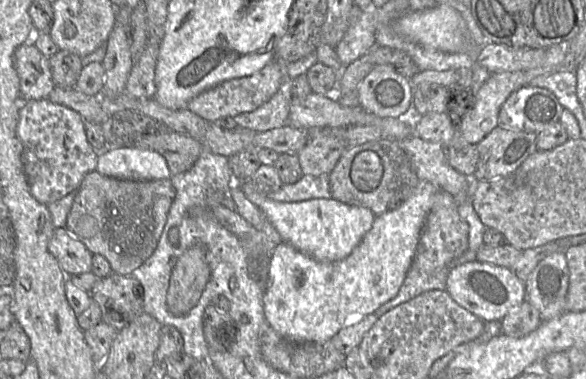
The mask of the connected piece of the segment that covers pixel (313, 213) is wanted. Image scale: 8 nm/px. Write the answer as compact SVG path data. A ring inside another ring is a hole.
M238 181L245 197L266 216L282 238L313 259L331 263L345 259L371 229L375 215L366 207L351 206L333 198L301 202L278 202L258 193L249 181Z

